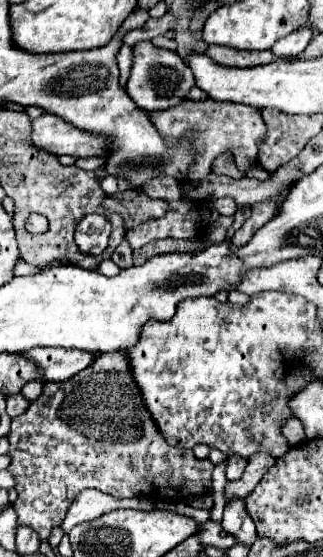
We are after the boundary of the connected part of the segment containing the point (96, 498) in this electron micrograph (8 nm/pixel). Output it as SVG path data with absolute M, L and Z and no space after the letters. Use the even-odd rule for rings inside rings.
M86 489L82 491L74 503L70 505L68 513L66 513L66 519L62 523L62 529L64 533L68 533L74 525L78 523L84 523L84 521L92 521L92 519L98 519L102 517L104 513L108 511L114 511L114 509L154 509L156 505L146 499L146 497L132 497L132 499L114 499L106 493L100 493L96 489Z

